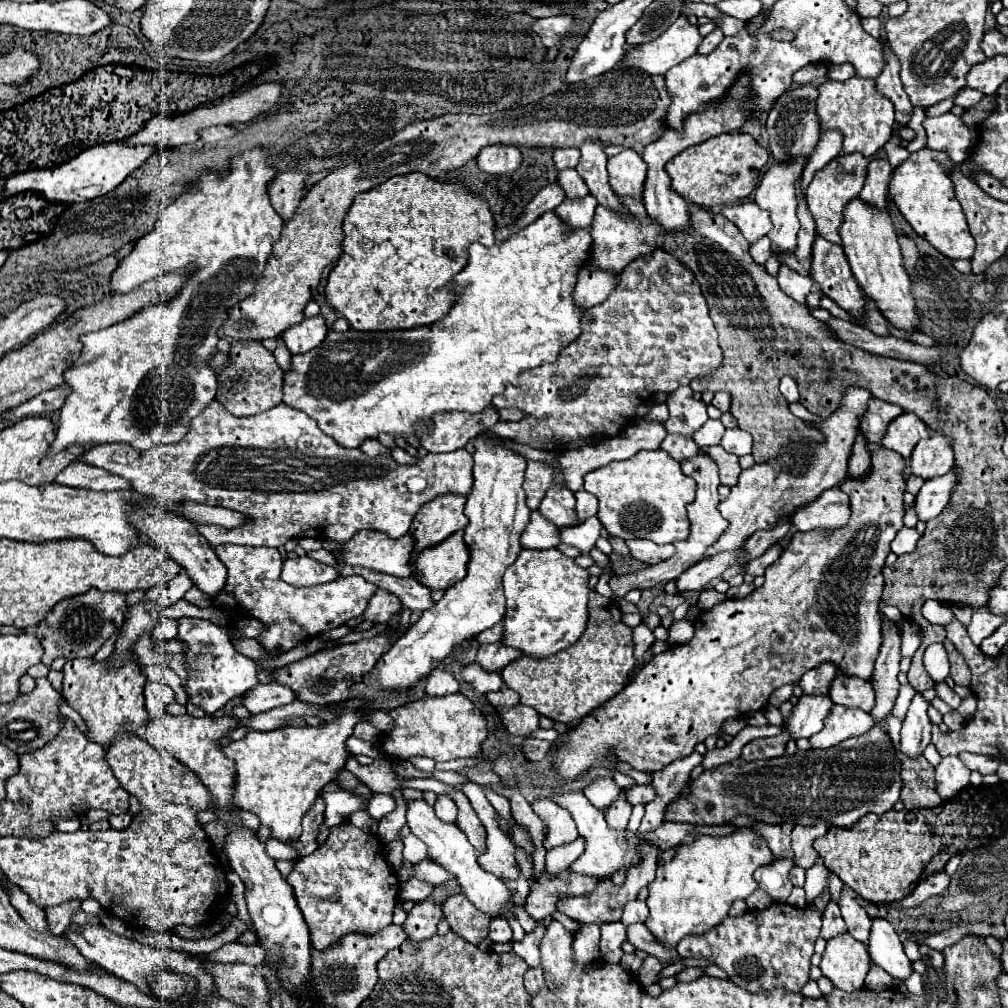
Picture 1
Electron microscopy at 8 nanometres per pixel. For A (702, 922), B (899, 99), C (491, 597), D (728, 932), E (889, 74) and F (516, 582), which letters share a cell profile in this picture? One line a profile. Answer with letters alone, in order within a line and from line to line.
A
B E
C
D
F

